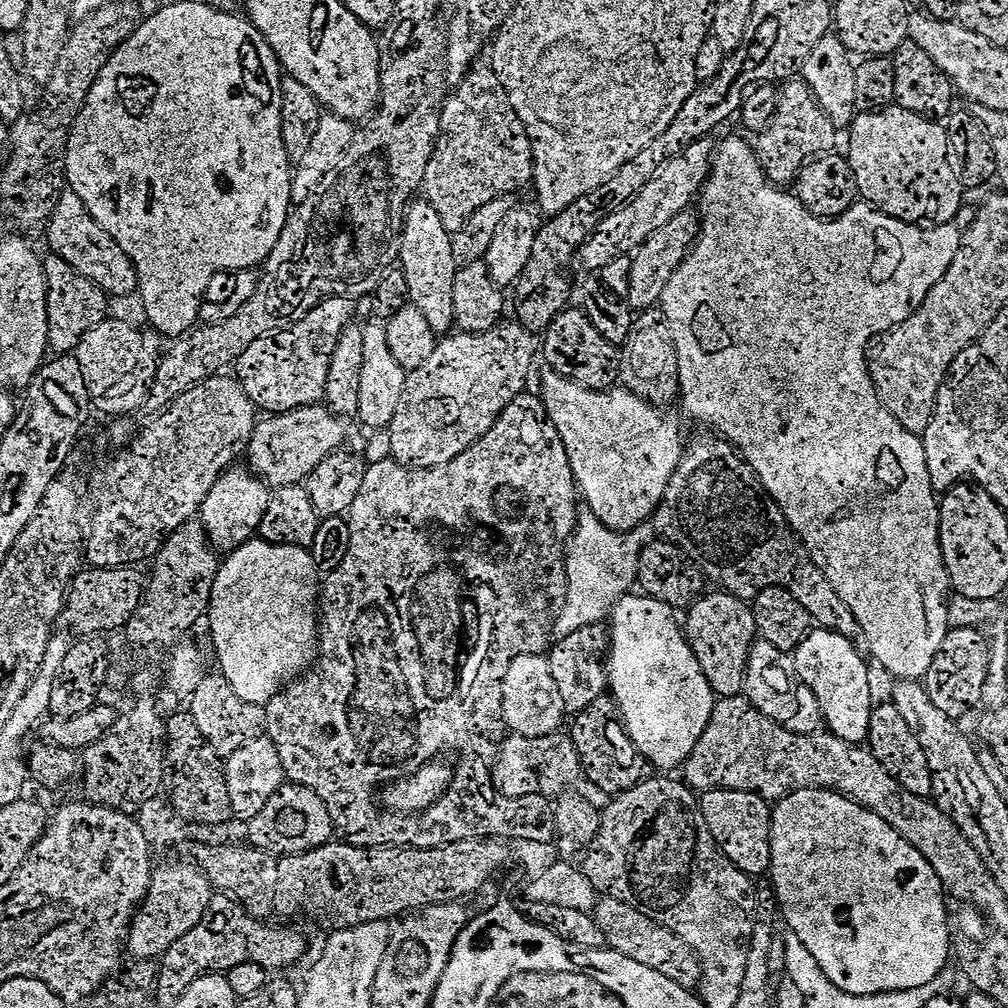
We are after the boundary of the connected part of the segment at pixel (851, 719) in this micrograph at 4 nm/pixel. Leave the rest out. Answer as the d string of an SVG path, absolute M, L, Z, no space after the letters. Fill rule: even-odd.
M813 630L796 647L794 659L801 682L820 703L820 712L828 723L827 731L849 742L864 742L868 739L874 699L868 668L854 645L852 640L842 638L837 632Z

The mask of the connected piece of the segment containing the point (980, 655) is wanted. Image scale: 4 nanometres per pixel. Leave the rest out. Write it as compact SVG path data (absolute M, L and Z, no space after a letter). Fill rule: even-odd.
M974 628L951 629L922 683L930 696L930 702L942 710L942 714L959 721L960 716L981 703L987 677L988 645L985 637Z

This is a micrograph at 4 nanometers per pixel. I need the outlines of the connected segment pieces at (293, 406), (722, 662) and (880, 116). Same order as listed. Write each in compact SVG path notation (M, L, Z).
M325 300L321 307L312 309L304 319L292 325L291 328L260 336L239 355L235 361L237 364L234 372L257 409L264 411L265 408L265 413L268 414L295 412L301 408L319 405L325 399L325 388L336 347L345 330L340 324L340 316L344 316L344 312L336 312L336 308L340 308L340 304L330 304Z
M716 590L713 596L705 595L687 609L688 632L686 639L696 656L695 667L710 682L717 697L739 696L744 691L748 658L758 639L755 611L731 592Z
M898 106L885 108L882 112L866 112L857 115L856 119L850 125L850 133L852 137L848 140L848 152L846 151L846 159L848 165L852 167L852 173L856 179L856 185L860 191L860 196L872 207L877 208L879 212L885 212L888 216L893 216L896 220L905 220L907 224L913 226L948 226L951 220L960 212L960 203L966 195L965 189L962 187L962 181L958 175L957 169L954 167L953 157L950 155L950 137L943 123L935 120L927 120L918 114L910 114L910 110L902 110Z

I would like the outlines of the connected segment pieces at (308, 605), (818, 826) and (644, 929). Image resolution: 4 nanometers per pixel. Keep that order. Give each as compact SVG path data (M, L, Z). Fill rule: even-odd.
M253 538L238 547L220 565L214 582L210 620L210 642L216 648L216 663L228 679L231 695L247 704L268 706L293 682L313 667L318 657L318 580L316 564L308 548L270 544Z
M806 788L803 792L791 792L775 805L772 813L772 867L770 877L776 887L776 900L788 928L797 936L798 944L814 956L826 978L846 994L877 996L883 992L909 992L933 983L936 975L950 962L950 931L948 932L948 908L944 905L946 893L940 879L934 874L930 862L914 850L878 814L866 810L861 804L827 788Z
M600 898L594 909L594 915L598 926L602 930L607 947L618 954L622 954L626 958L632 958L634 962L640 962L642 966L648 966L651 970L657 971L658 974L664 975L670 982L676 983L686 989L696 982L697 966L696 961L692 958L692 954L688 952L688 948L680 943L680 940L673 939L673 933L654 921L641 911L635 903L628 903L619 898Z

